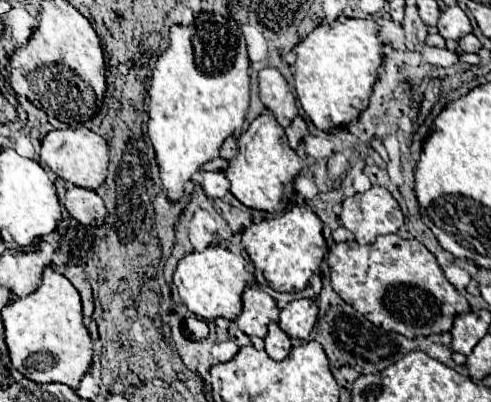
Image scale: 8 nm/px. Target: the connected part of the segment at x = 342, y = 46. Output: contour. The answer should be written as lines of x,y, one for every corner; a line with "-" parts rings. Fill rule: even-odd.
338,16
332,24
320,24
312,34
308,34
296,46
294,80
298,100
318,130
330,130
336,126
346,126
368,108
374,82
378,78
378,66
382,64
382,54
364,54
364,18

